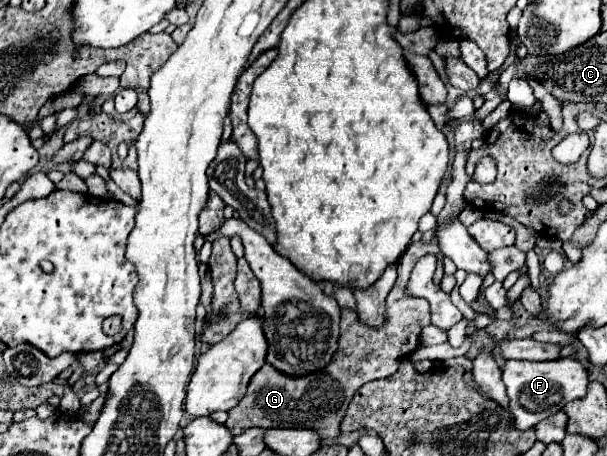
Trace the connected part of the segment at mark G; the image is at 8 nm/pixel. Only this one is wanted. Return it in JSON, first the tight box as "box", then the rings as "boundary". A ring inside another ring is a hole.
{"box":[226,240,443,438],"boundary":[[[436,240],[432,242],[416,242],[406,248],[406,252],[398,258],[398,280],[386,298],[386,322],[382,326],[370,328],[366,322],[360,322],[358,314],[350,308],[342,308],[342,322],[340,322],[340,348],[334,352],[326,370],[304,374],[304,376],[288,376],[276,370],[272,364],[264,364],[258,370],[244,394],[244,398],[228,412],[226,426],[232,430],[234,436],[242,434],[246,428],[254,426],[282,426],[282,428],[316,428],[320,438],[336,438],[340,434],[340,422],[352,400],[354,392],[378,378],[392,376],[398,368],[396,360],[412,354],[418,348],[418,336],[424,326],[430,324],[430,304],[424,298],[414,298],[406,292],[406,284],[410,272],[418,258],[424,254],[434,254],[438,258],[433,282],[440,284],[443,276],[443,258]],[[258,422],[288,422],[288,424],[258,424]]]}

